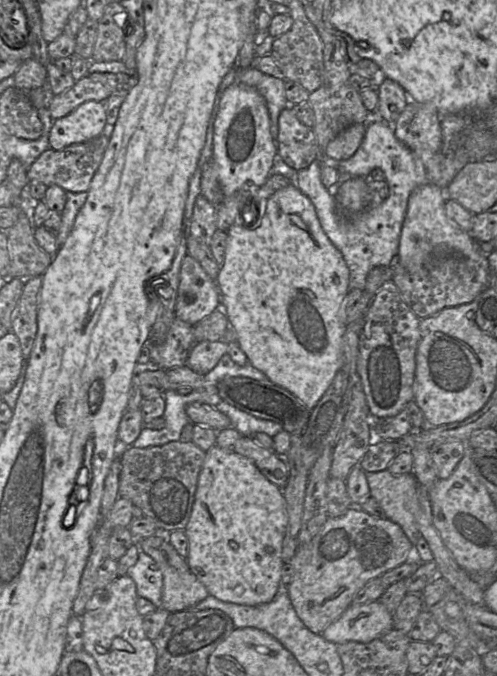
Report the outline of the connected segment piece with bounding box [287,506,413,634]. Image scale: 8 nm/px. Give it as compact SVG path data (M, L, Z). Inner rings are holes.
M352 506L341 517L328 517L320 532L312 541L297 548L289 563L293 568L291 582L287 586L289 599L297 616L315 634L322 634L325 628L339 618L351 605L355 594L371 579L412 560L412 543L403 529L395 522L385 518L375 518Z

